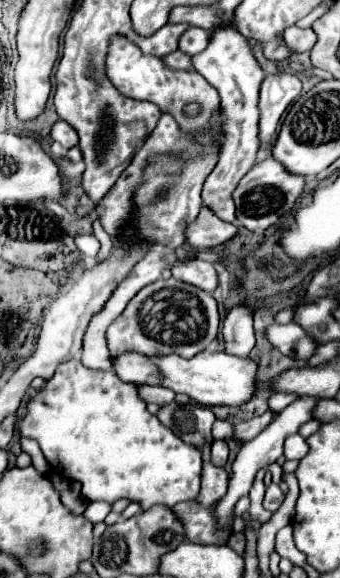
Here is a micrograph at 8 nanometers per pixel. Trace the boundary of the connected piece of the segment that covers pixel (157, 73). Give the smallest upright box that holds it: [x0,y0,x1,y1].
[105,36,219,130]

